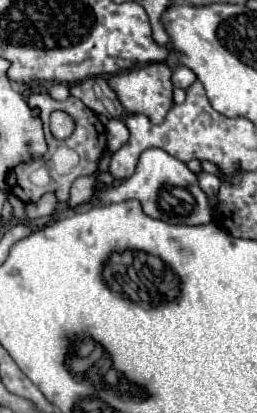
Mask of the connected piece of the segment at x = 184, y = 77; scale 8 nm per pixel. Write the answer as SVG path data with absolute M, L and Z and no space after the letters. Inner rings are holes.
M178 66L178 68L174 70L174 74L172 74L174 86L180 86L180 88L184 88L184 90L186 90L194 80L196 80L196 74L194 74L190 68L186 68L186 66Z

